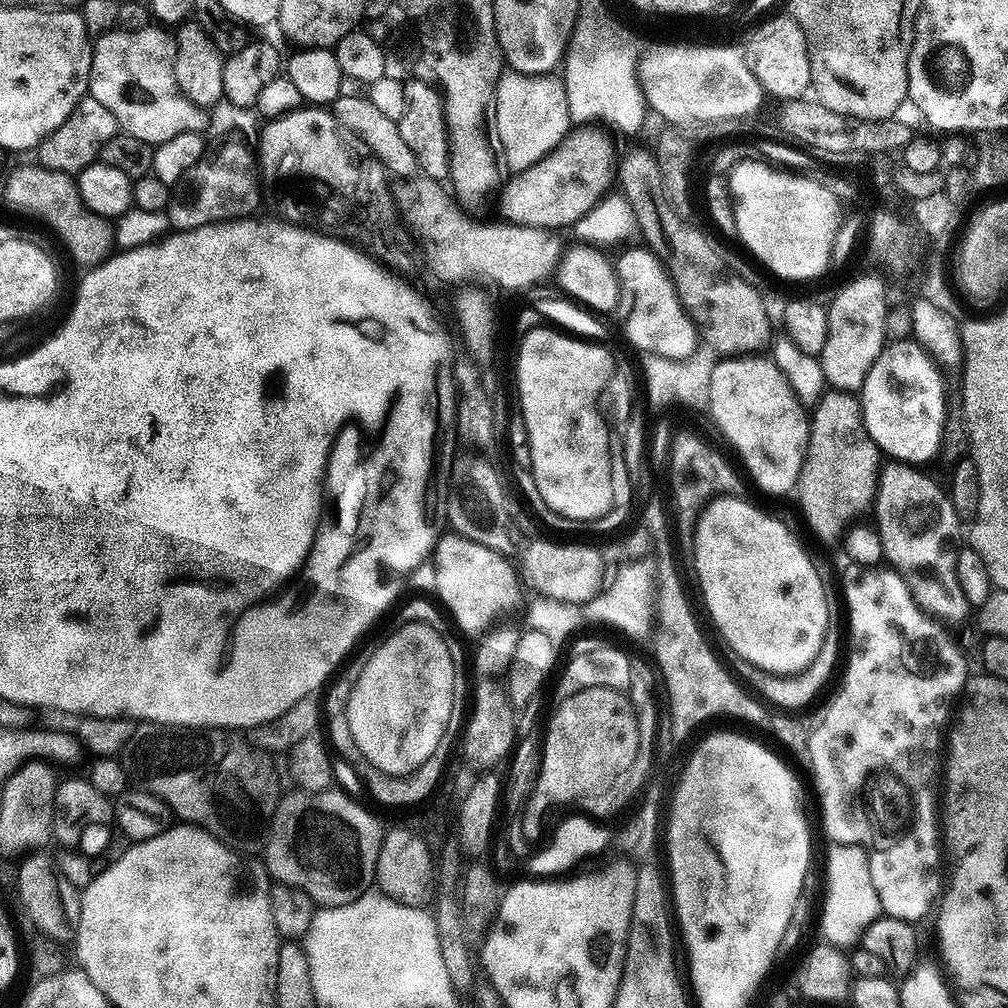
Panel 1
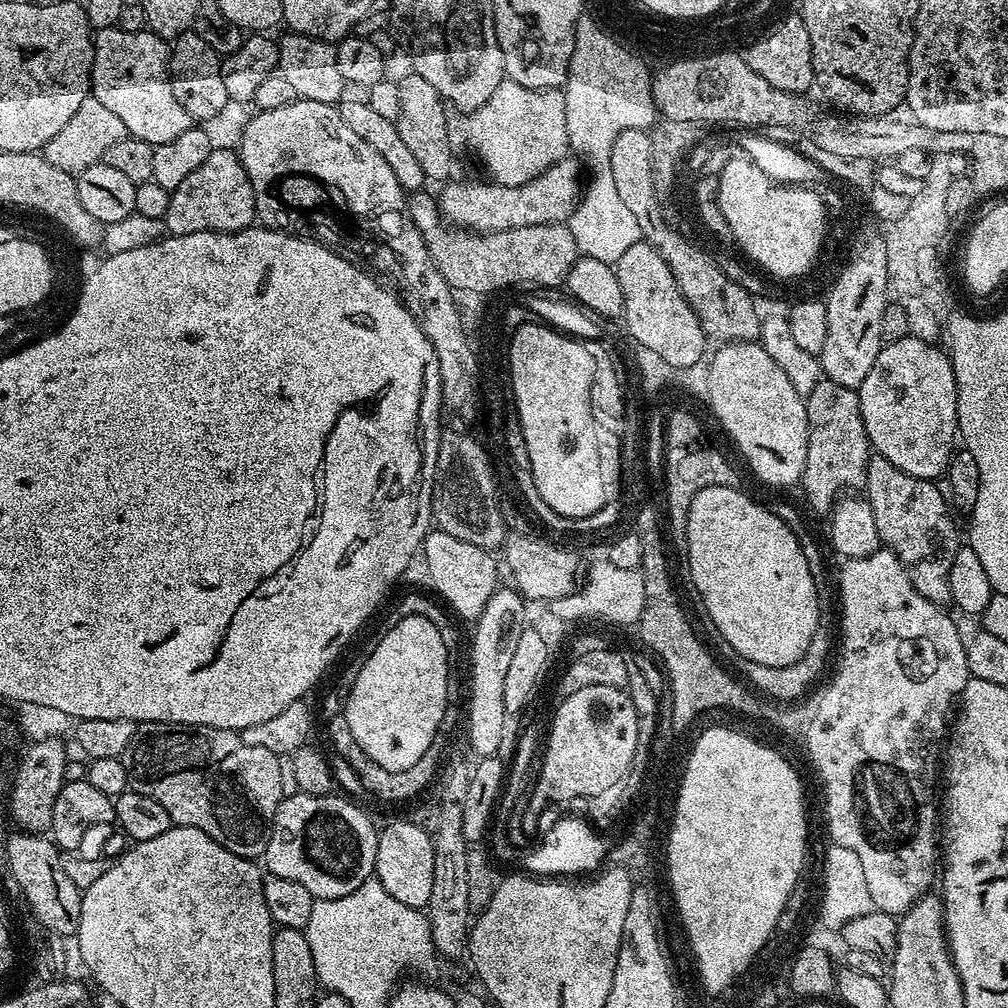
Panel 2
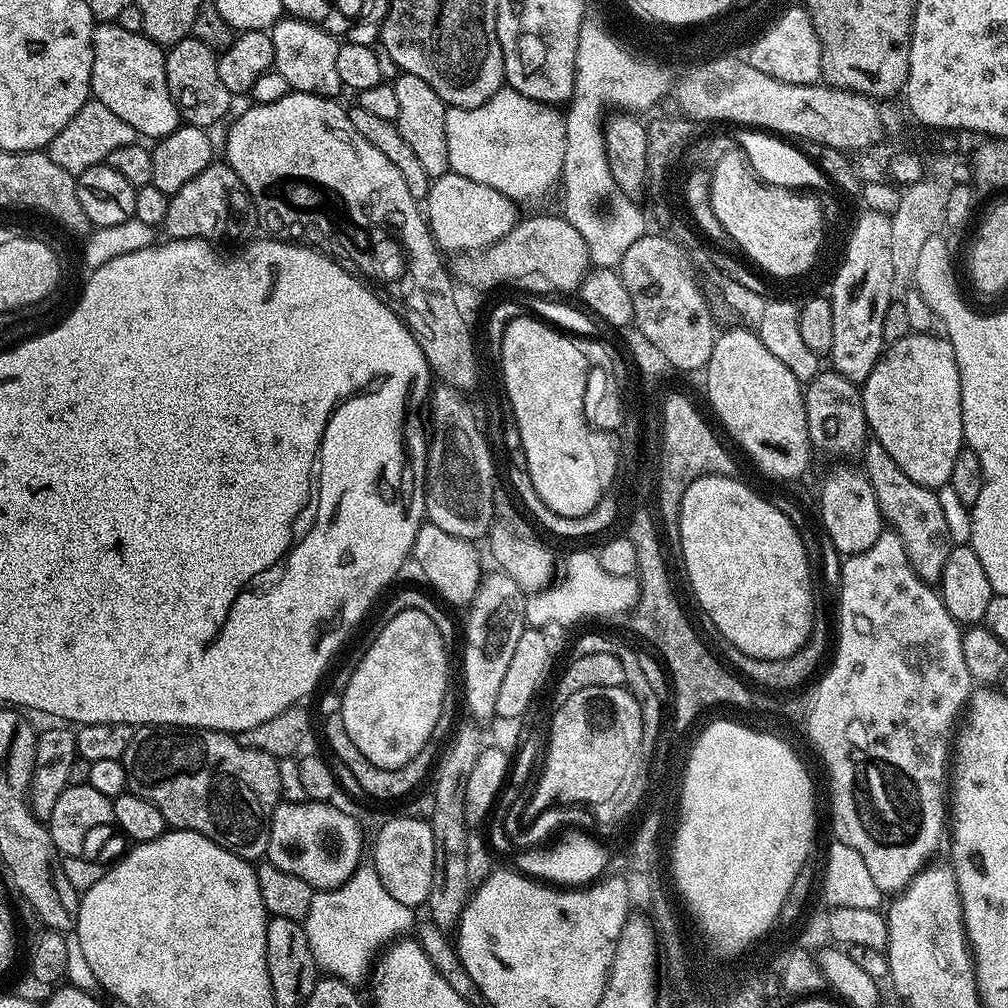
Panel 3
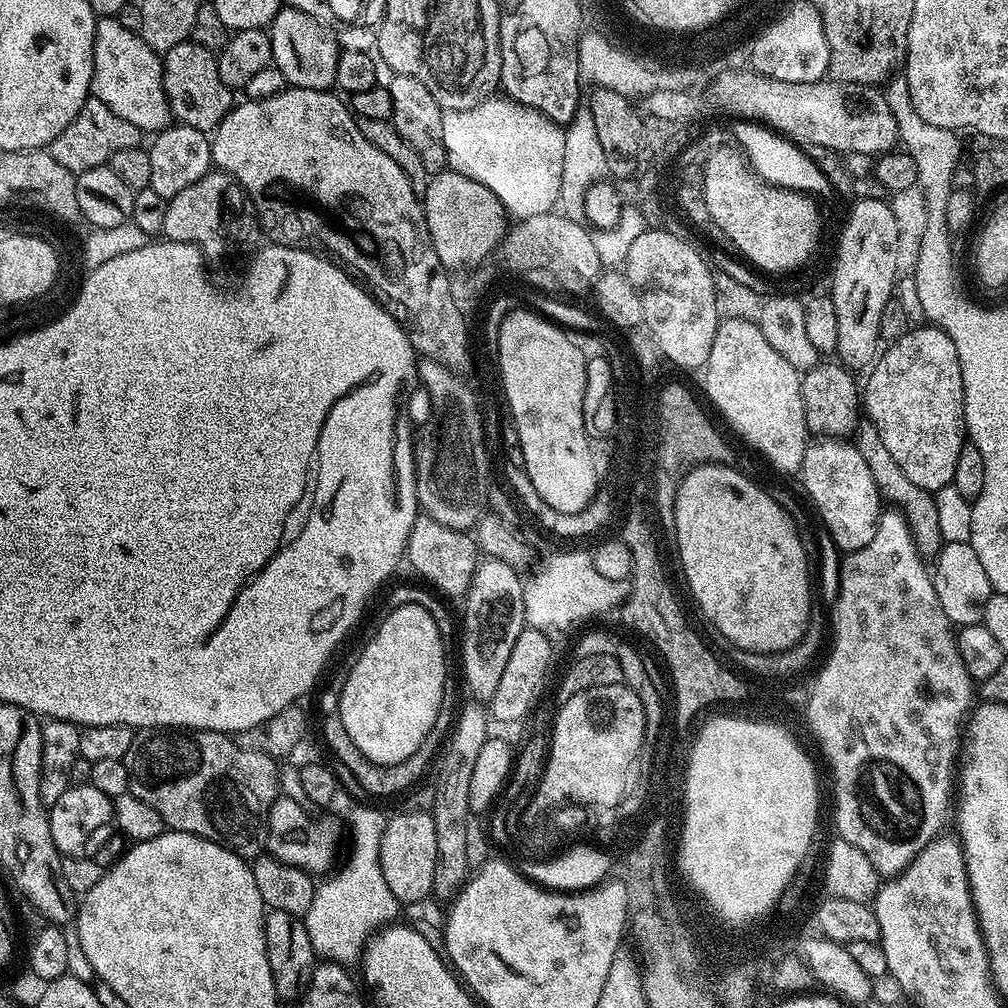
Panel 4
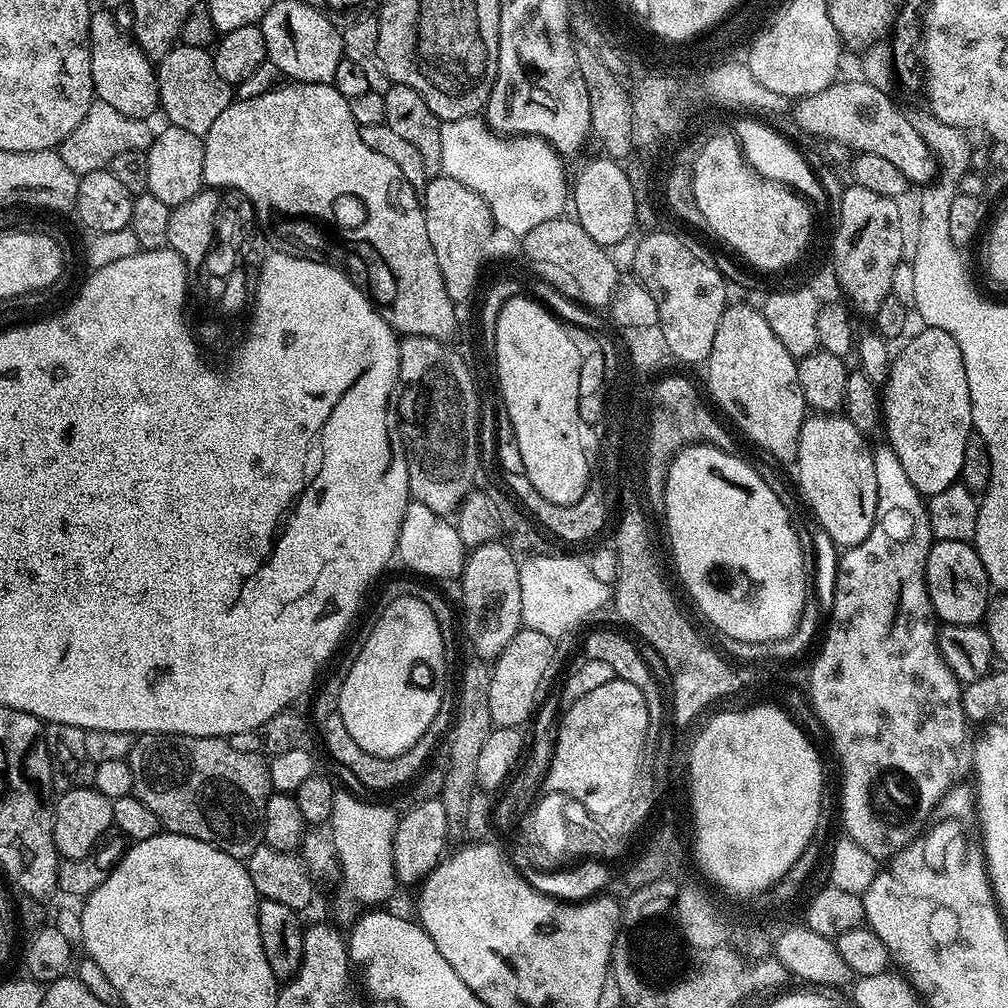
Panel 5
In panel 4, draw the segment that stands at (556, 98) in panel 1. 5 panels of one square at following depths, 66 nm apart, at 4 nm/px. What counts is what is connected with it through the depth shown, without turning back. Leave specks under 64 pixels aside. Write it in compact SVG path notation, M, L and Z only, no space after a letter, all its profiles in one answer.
M496 99L483 100L473 108L445 111L442 142L446 142L448 168L482 182L500 199L505 213L517 221L553 211L562 186L565 129L517 100Z

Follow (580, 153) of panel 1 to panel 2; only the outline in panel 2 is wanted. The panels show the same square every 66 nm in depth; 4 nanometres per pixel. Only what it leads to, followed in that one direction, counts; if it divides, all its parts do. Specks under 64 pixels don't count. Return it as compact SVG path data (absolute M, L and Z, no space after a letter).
M561 158L551 164L545 172L519 184L516 188L505 188L503 184L452 184L448 182L438 192L440 212L444 219L453 225L467 228L477 234L502 232L506 228L521 228L535 224L558 224L567 221L572 211L580 203L582 182L580 184L579 159Z

